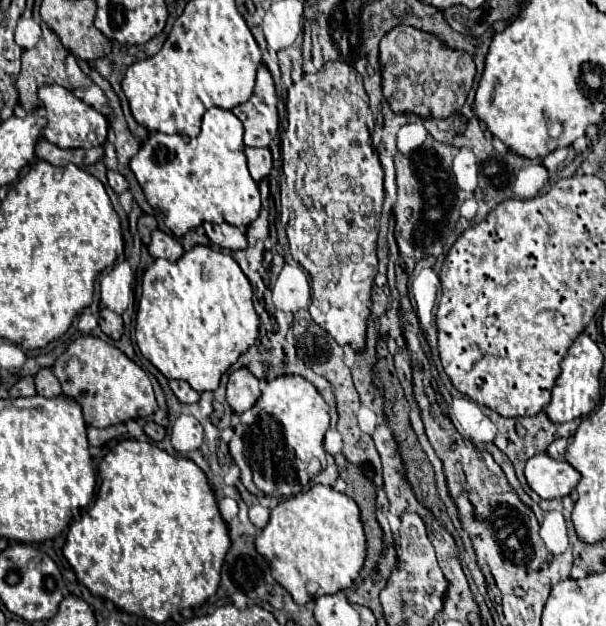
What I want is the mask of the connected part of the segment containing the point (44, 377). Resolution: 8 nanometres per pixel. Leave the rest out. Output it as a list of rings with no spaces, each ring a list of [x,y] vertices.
[[[46,367],[40,369],[34,379],[36,379],[36,391],[38,391],[38,395],[42,395],[42,397],[58,397],[58,395],[62,395],[60,381],[52,373],[52,369],[46,369]]]

